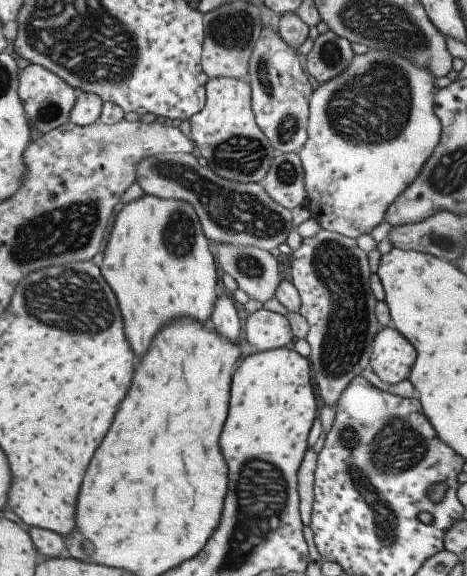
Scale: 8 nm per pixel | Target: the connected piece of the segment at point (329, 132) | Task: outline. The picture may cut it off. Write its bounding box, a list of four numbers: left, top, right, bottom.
[296,49,440,239]

